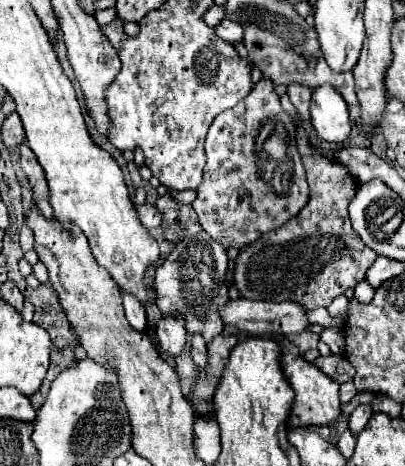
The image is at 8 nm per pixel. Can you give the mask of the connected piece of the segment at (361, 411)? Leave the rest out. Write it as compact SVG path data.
M359 405L359 407L353 411L353 415L349 417L349 429L351 429L351 433L353 433L353 435L359 435L359 433L363 431L363 427L367 425L367 421L369 421L371 415L373 415L371 405Z

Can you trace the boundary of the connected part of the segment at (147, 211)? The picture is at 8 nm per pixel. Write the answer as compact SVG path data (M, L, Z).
M141 205L137 207L137 217L141 221L141 225L147 229L147 231L153 231L161 225L161 213L157 213L155 205Z

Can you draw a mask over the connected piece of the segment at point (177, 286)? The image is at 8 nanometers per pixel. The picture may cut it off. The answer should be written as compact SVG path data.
M201 231L197 237L187 237L185 241L177 243L171 255L161 267L157 267L155 273L157 307L161 309L163 317L171 317L171 313L181 315L187 333L201 333L207 345L223 331L223 319L219 315L219 309L229 301L225 285L227 263L227 251L221 249L221 245L217 245L217 241L213 241L205 231Z

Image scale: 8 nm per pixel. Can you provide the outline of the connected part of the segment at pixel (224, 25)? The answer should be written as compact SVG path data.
M223 19L217 27L213 27L215 35L221 37L223 41L229 41L229 43L239 43L243 39L243 31L241 31L241 25L229 21L229 19Z

